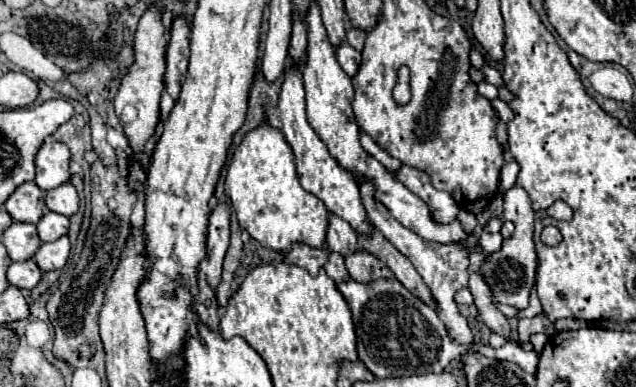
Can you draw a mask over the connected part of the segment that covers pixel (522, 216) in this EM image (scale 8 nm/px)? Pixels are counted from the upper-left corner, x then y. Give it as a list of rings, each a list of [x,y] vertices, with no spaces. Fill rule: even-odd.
[[[517,185],[505,193],[505,219],[511,219],[515,223],[515,231],[511,237],[503,239],[499,251],[489,253],[485,257],[485,263],[481,263],[481,275],[485,275],[485,283],[489,283],[489,289],[493,291],[493,299],[497,303],[505,303],[515,309],[525,309],[529,305],[529,293],[535,287],[539,257],[533,243],[531,199]]]

